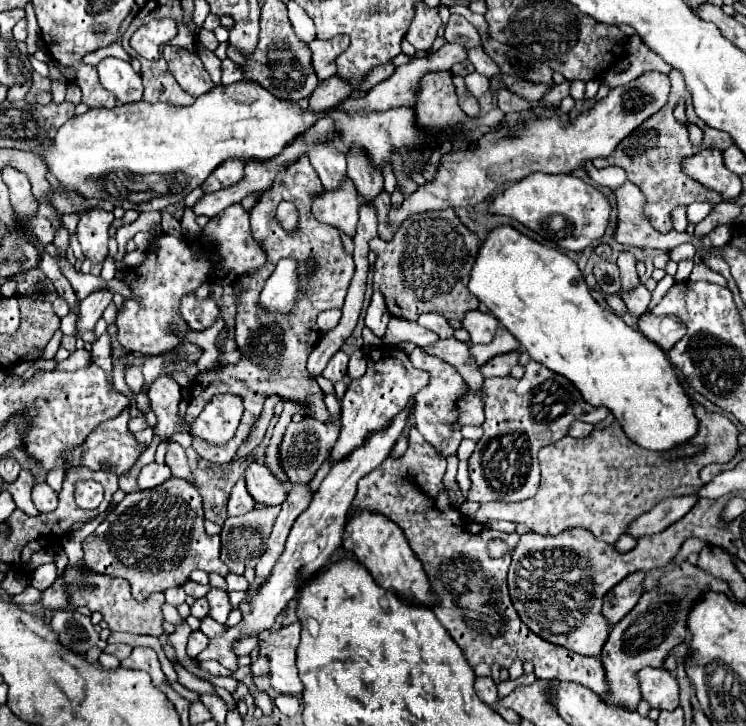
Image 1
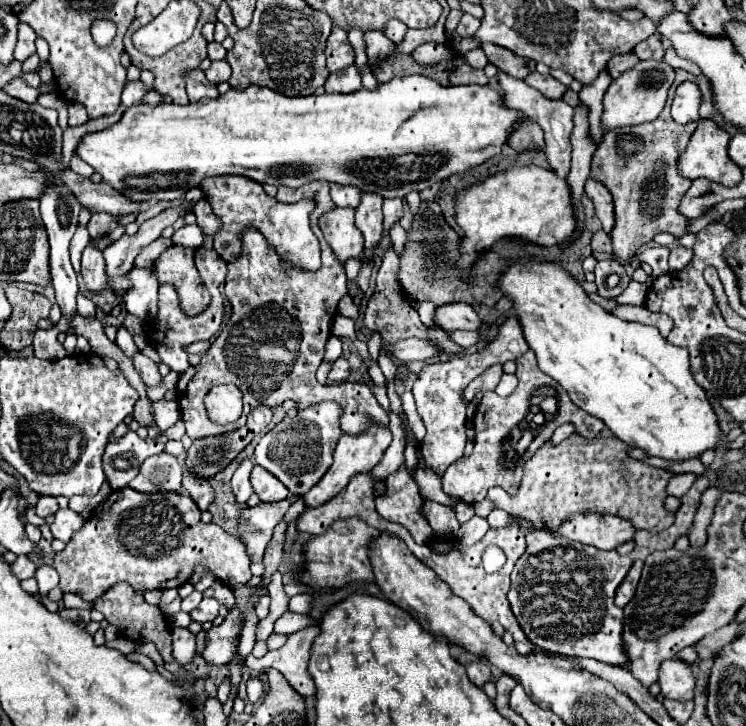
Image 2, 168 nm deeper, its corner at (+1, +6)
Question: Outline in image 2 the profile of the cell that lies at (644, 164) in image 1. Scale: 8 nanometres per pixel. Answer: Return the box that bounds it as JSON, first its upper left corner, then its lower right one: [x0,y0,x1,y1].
[591,69,729,263]

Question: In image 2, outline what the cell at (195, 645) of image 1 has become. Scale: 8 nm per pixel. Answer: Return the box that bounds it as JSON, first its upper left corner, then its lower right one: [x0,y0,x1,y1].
[171,627,197,665]

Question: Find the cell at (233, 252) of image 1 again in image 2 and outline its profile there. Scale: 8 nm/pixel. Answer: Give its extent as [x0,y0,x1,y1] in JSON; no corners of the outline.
[155,245,211,317]

